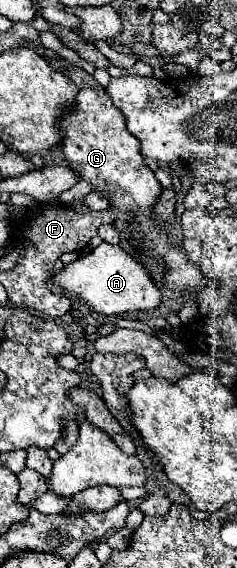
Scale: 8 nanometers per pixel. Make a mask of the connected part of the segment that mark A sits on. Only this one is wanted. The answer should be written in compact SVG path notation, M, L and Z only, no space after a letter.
M101 243L89 255L77 259L71 265L53 277L61 289L75 291L83 301L87 301L95 311L105 315L119 315L125 311L139 311L139 309L155 309L161 303L161 291L147 273L147 269L129 255L123 247Z

